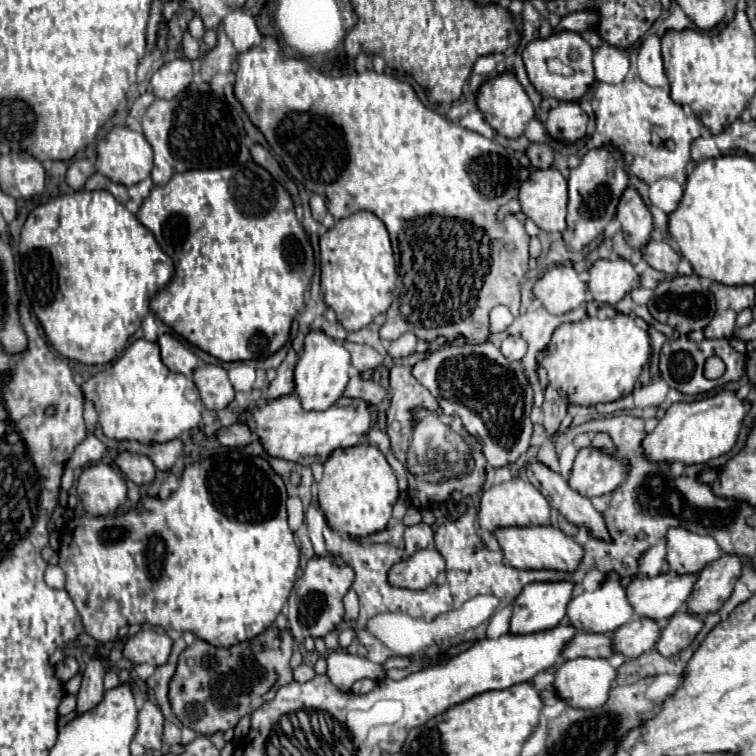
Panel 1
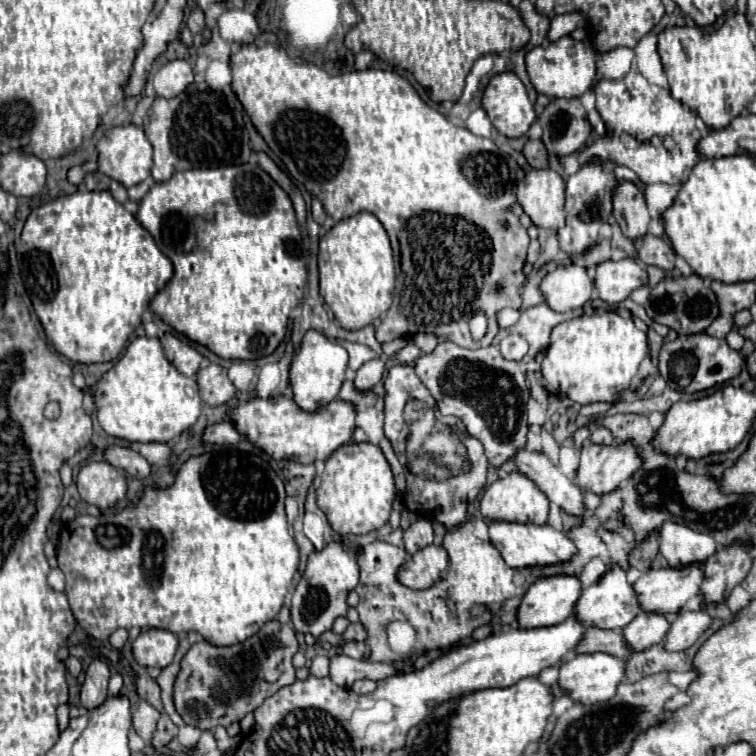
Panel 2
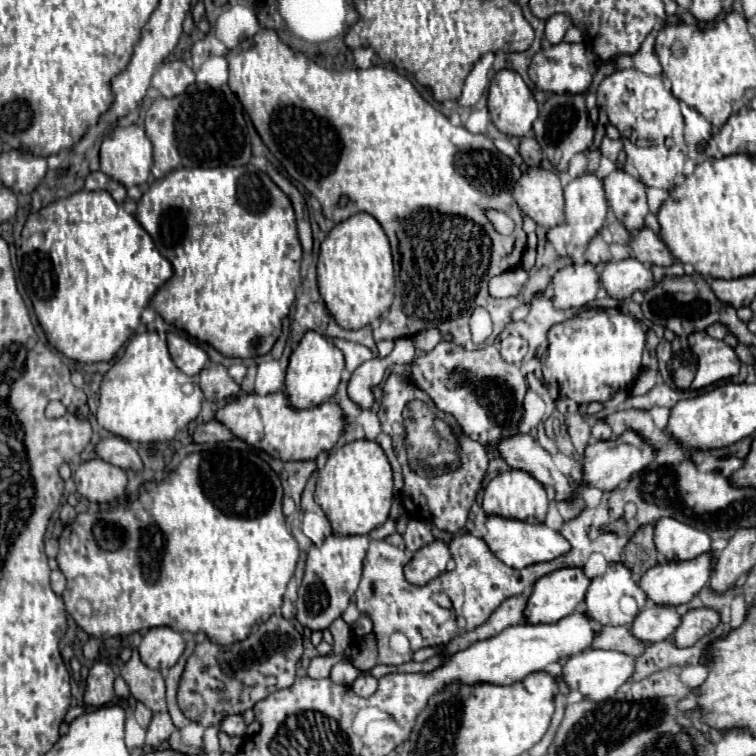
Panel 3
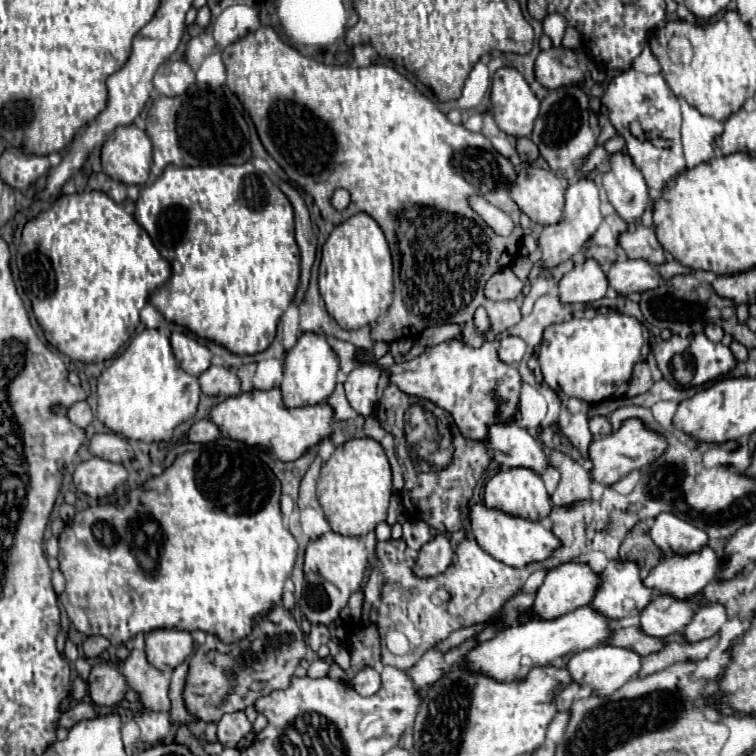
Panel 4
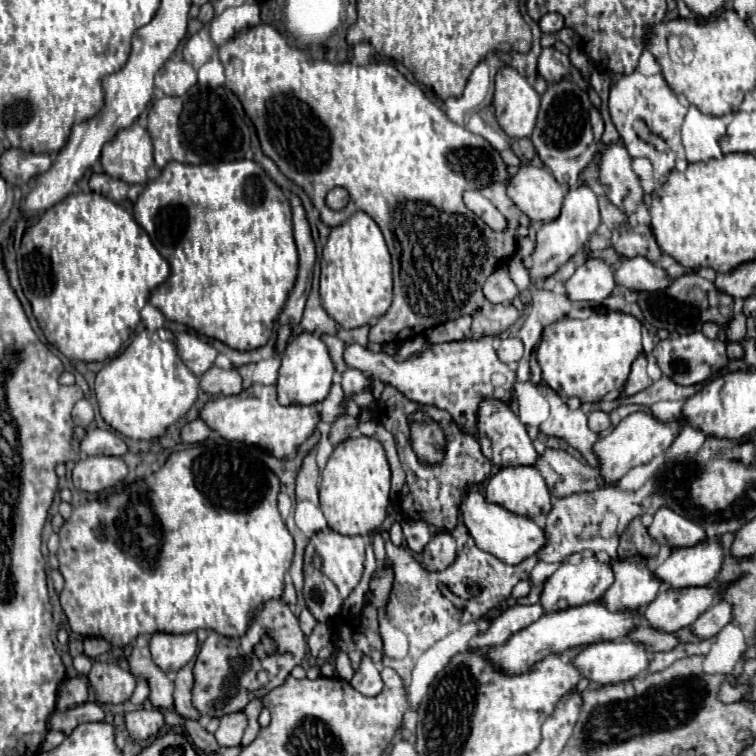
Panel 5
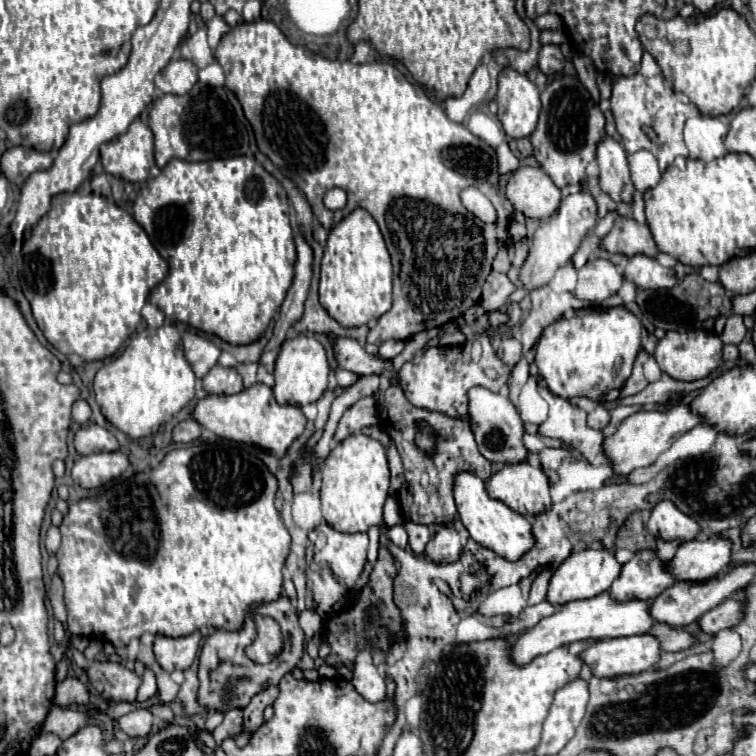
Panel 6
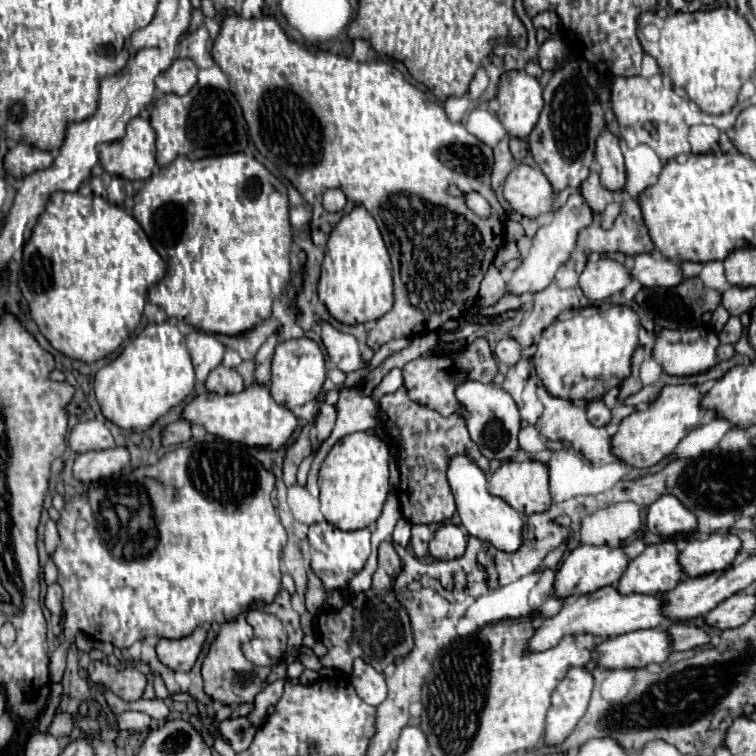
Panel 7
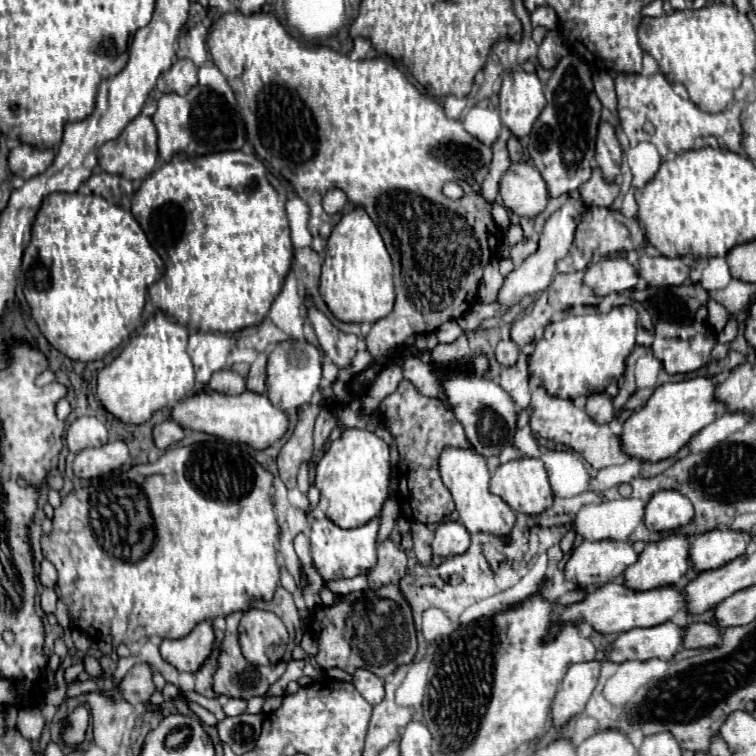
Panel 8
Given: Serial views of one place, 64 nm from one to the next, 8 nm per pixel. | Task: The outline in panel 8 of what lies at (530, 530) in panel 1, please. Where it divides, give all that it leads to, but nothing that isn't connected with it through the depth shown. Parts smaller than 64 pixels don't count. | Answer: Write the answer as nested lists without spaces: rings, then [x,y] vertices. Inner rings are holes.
[[[444,448],[442,456],[440,456],[440,474],[456,502],[460,522],[464,524],[464,528],[470,534],[488,532],[488,534],[500,536],[502,540],[508,540],[508,536],[514,528],[514,522],[516,522],[516,512],[500,496],[490,494],[490,488],[488,488],[490,472],[488,472],[488,466],[486,466],[486,460],[482,454],[478,454],[474,450]]]

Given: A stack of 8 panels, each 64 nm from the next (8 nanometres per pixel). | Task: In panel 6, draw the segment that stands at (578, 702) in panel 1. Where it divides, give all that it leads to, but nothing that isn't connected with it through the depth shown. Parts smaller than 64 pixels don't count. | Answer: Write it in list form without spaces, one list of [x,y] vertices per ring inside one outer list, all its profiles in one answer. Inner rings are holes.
[[[640,634],[600,640],[580,652],[580,658],[590,666],[596,678],[616,678],[650,670],[658,662],[660,652],[660,644],[654,636]]]

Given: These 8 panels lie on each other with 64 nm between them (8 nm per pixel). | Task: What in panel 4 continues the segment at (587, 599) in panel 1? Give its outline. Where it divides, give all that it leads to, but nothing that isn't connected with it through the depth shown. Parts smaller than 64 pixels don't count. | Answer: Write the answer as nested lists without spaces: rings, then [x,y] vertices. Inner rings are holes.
[[[608,562],[602,576],[604,584],[600,584],[600,592],[592,598],[592,608],[600,608],[604,616],[622,620],[640,614],[650,604],[652,590],[642,584],[636,562]]]

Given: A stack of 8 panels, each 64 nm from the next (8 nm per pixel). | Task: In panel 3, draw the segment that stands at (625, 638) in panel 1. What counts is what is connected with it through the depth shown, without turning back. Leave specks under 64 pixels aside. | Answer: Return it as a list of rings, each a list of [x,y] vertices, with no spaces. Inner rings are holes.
[[[648,602],[646,608],[634,618],[630,632],[632,636],[636,636],[636,640],[648,640],[648,644],[654,644],[672,636],[678,624],[680,624],[680,614],[676,608],[670,606],[666,608]]]

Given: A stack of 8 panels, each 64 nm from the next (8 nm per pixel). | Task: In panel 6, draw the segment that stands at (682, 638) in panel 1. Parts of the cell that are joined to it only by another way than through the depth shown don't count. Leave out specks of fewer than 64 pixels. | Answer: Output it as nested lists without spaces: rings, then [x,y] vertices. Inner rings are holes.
[[[728,598],[728,600],[722,600],[710,612],[706,612],[704,616],[700,616],[698,626],[702,628],[702,632],[714,636],[724,628],[736,626],[742,620],[742,616],[744,616],[744,602],[738,598]]]

